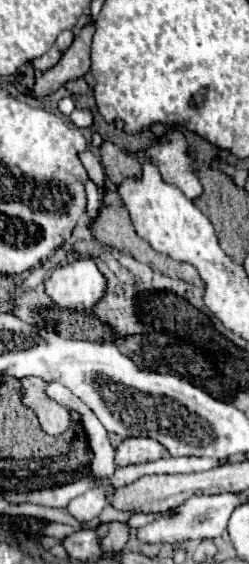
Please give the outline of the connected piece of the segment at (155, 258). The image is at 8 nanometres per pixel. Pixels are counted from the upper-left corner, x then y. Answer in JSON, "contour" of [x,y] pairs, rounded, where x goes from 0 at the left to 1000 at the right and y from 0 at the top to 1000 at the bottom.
{"contour":[[[434,335],[434,339],[418,342],[418,360],[410,360],[402,381],[386,385],[386,392],[369,395],[361,406],[369,406],[369,413],[378,413],[378,420],[386,420],[394,427],[410,427],[410,431],[426,431],[426,434],[442,434],[442,438],[458,438],[458,441],[474,441],[474,445],[522,449],[538,459],[602,470],[618,480],[651,480],[651,484],[667,484],[675,491],[715,491],[715,495],[731,495],[731,498],[755,498],[755,502],[771,502],[771,505],[811,509],[811,495],[795,491],[795,480],[779,477],[779,470],[731,466],[731,463],[699,463],[691,456],[667,456],[659,449],[618,445],[594,427],[578,427],[570,420],[554,420],[554,413],[546,413],[538,402],[530,402],[514,371],[490,363],[490,353],[482,353],[482,346],[466,342],[466,335]]]}

